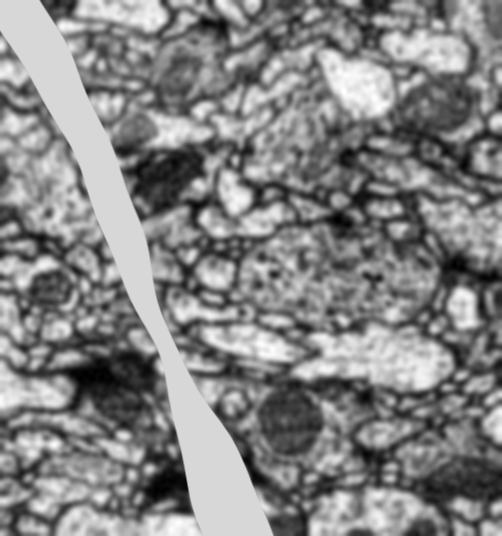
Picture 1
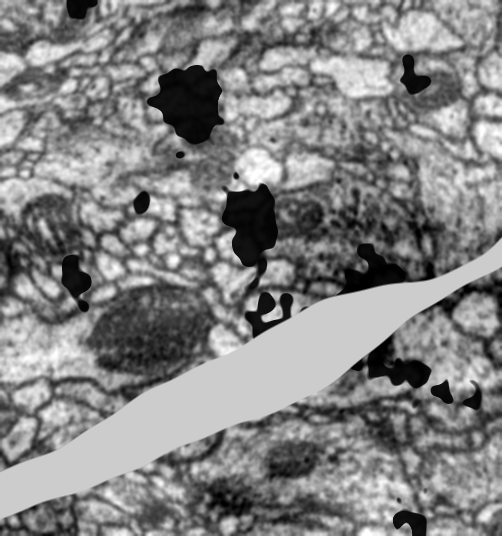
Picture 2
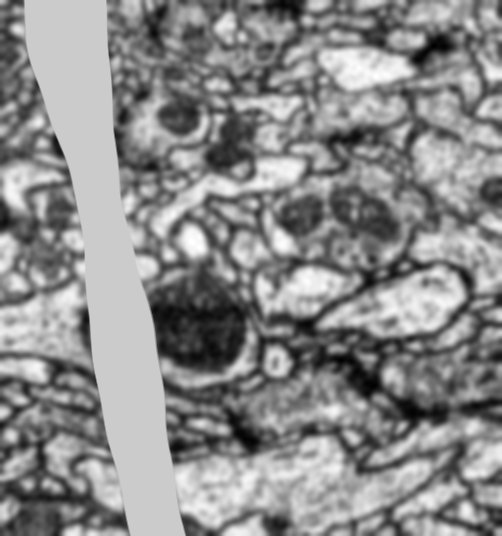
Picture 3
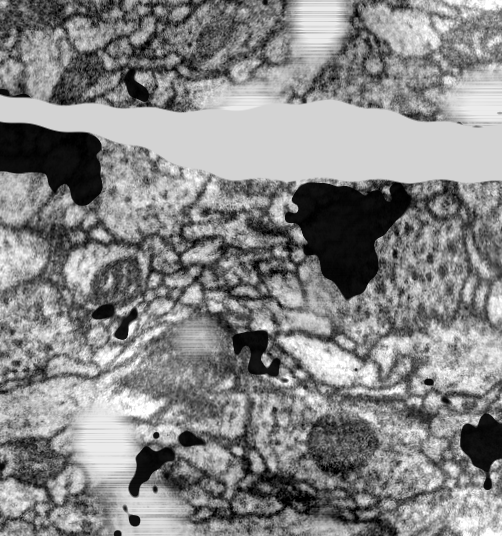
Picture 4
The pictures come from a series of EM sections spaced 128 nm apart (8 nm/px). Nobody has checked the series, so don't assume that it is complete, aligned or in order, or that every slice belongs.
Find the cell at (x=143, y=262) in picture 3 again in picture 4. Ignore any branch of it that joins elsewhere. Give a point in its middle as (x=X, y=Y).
(x=181, y=312)

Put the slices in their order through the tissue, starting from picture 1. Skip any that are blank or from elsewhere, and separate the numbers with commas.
1, 4, 2, 3

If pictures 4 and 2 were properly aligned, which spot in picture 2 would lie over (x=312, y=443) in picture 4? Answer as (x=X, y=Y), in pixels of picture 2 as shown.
(x=260, y=463)

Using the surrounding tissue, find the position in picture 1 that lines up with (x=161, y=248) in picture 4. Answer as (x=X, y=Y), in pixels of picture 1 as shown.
(x=92, y=257)

